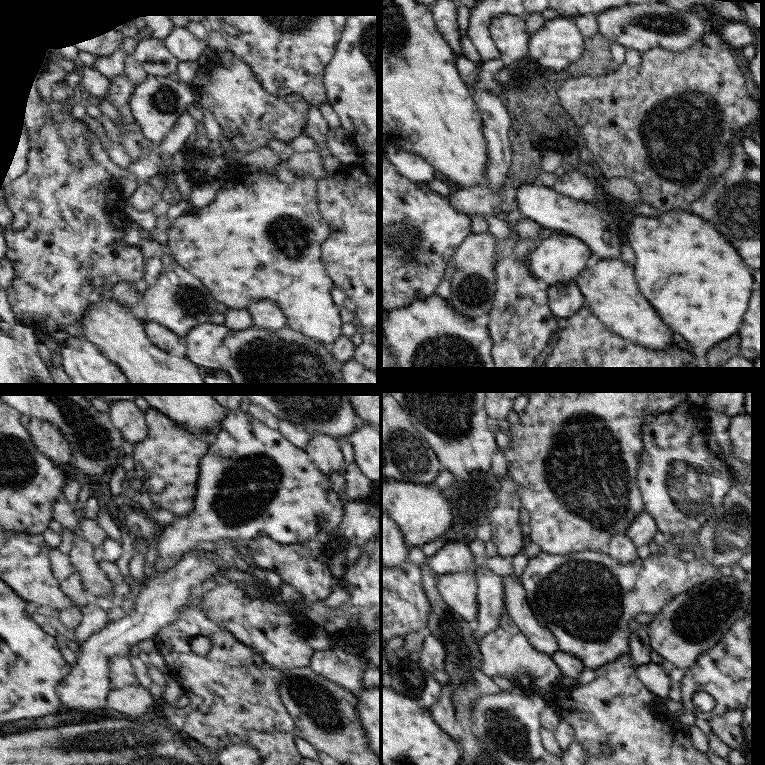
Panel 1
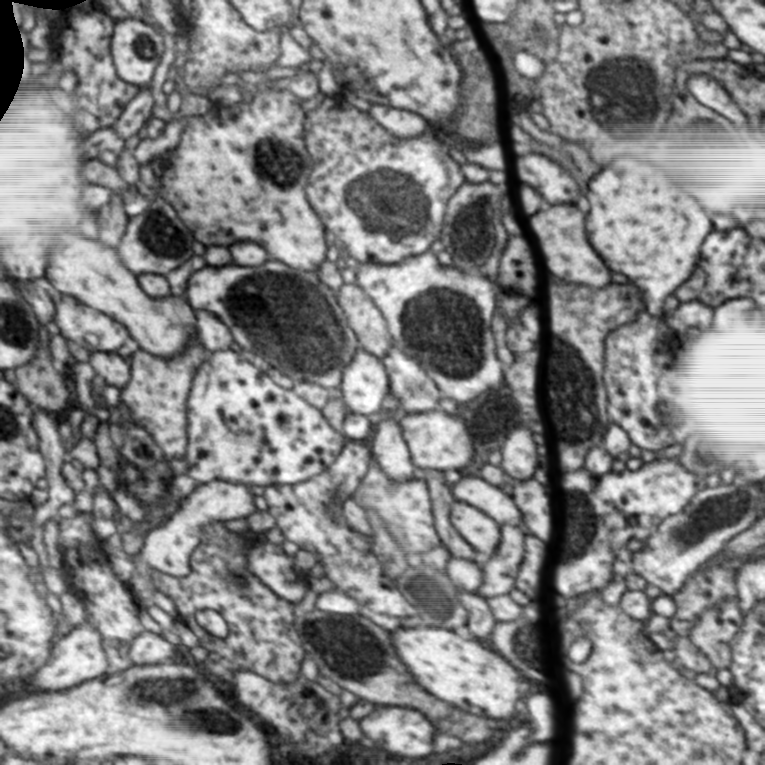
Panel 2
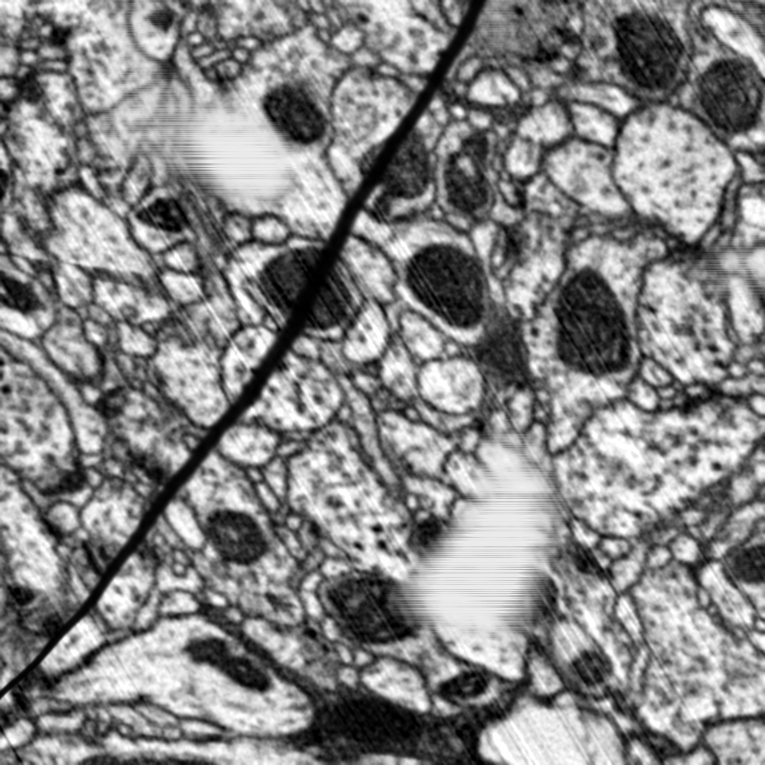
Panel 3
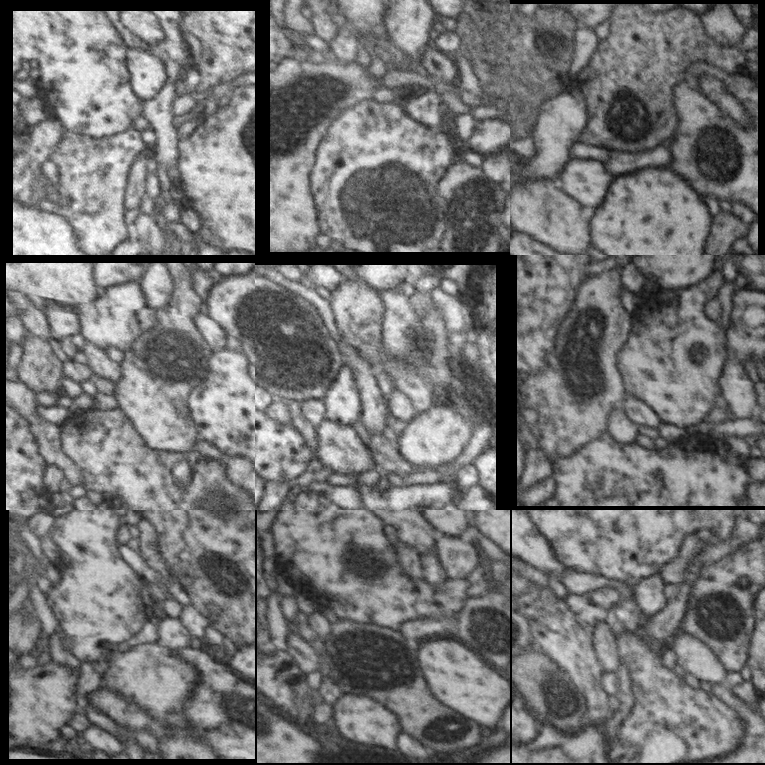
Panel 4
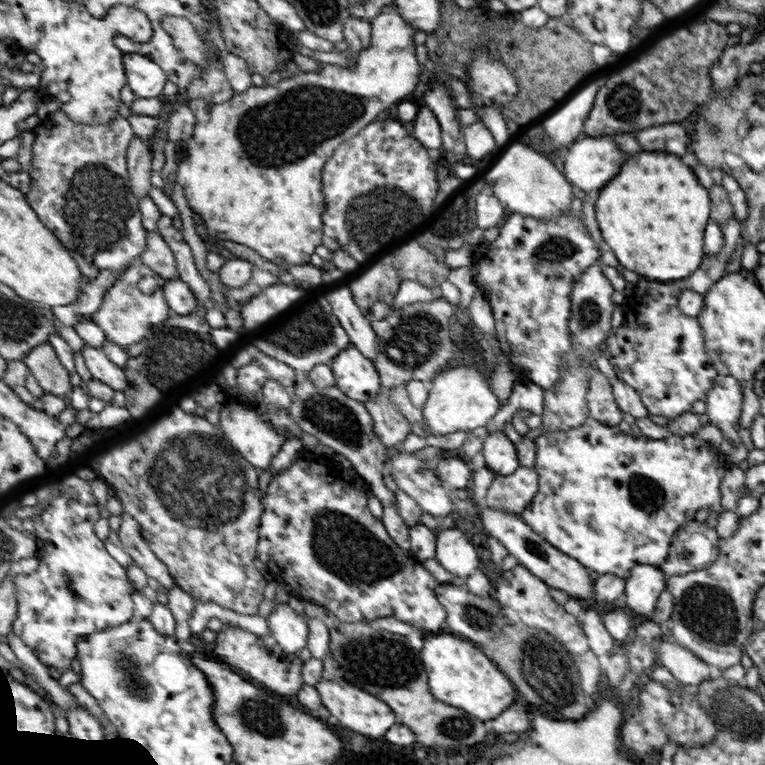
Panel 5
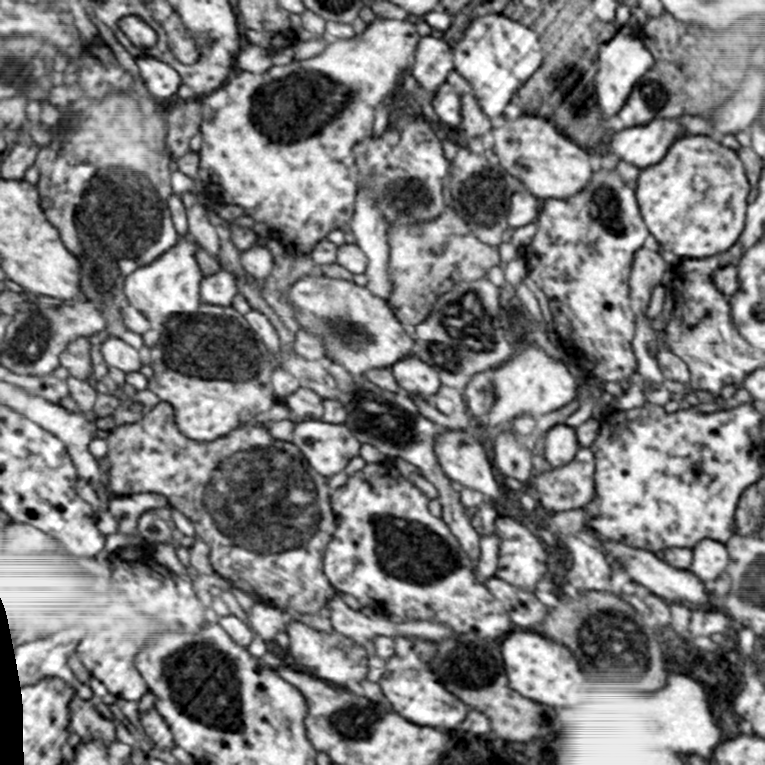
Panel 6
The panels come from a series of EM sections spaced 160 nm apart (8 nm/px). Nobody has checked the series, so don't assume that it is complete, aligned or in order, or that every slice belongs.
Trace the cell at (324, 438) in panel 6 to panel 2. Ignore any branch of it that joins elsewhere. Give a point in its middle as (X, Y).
(169, 548)

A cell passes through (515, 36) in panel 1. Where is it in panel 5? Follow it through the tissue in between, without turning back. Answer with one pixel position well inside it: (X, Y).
(418, 3)

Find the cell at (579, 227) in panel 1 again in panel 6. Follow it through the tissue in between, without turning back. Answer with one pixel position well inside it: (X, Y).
(641, 145)

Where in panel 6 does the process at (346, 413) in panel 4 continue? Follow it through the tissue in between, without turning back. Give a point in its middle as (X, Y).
(419, 379)

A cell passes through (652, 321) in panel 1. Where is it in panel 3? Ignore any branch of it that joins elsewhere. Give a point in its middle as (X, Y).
(580, 170)

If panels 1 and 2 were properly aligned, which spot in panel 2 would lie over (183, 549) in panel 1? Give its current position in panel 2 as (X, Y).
(177, 496)

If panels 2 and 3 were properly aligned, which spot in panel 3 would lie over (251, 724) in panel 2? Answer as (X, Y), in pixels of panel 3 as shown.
(262, 681)

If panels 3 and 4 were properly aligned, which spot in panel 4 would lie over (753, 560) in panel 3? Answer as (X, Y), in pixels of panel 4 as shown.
(727, 609)

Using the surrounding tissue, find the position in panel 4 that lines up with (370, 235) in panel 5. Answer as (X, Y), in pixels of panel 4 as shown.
(373, 216)

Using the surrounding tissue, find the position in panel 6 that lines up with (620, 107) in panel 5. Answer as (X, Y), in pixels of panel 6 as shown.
(654, 95)

